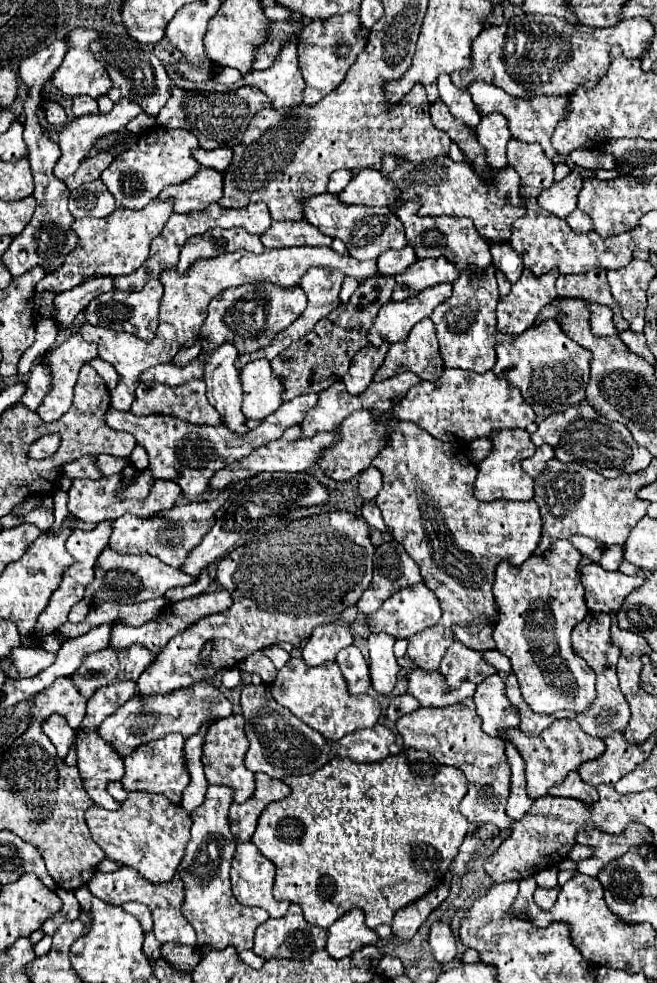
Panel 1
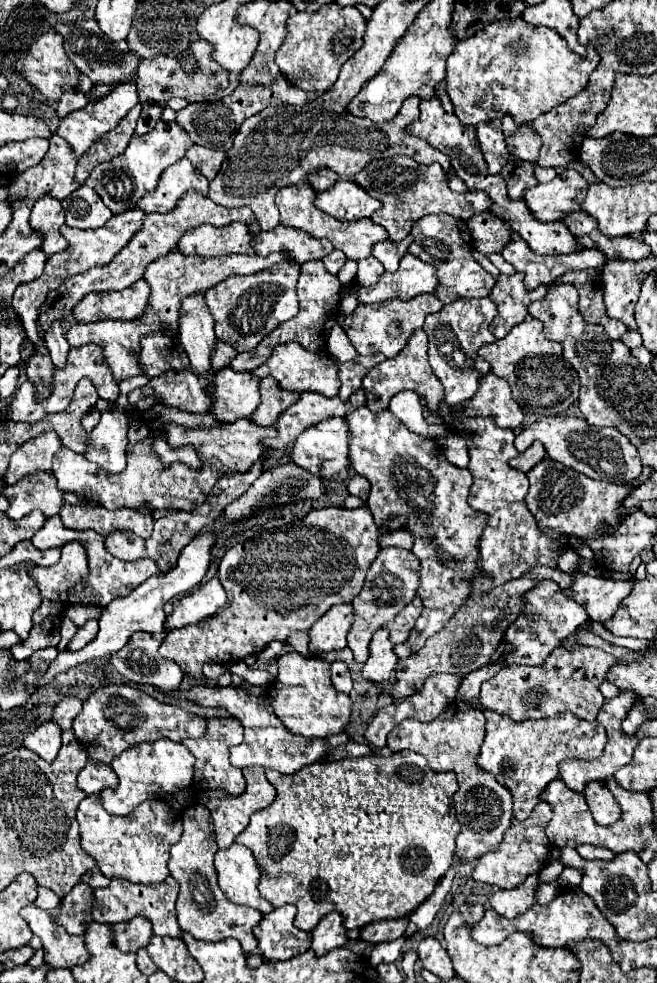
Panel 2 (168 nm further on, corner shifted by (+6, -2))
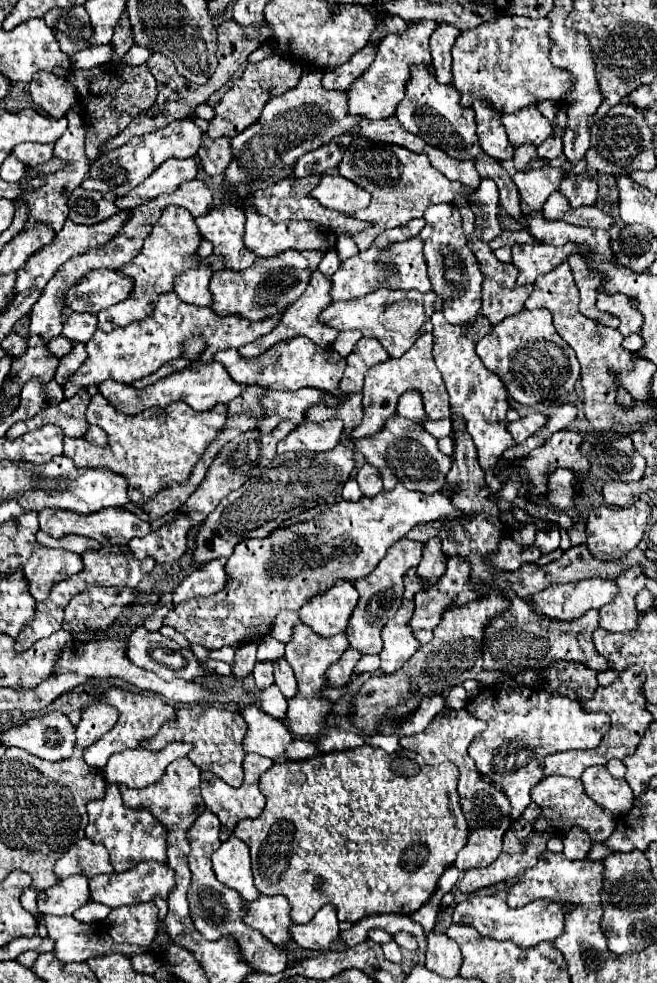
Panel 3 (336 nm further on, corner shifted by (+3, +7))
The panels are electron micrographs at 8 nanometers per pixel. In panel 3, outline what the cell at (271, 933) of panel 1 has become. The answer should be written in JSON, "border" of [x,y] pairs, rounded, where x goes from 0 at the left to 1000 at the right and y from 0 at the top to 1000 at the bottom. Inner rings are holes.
{"border":[[[394,911],[385,918],[373,918],[376,930],[370,938],[394,946],[419,962],[437,962],[440,954],[440,918],[431,911]]]}

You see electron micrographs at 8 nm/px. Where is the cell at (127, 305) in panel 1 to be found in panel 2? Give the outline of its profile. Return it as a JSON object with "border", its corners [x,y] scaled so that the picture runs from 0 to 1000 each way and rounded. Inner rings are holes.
{"border":[[[213,284],[189,296],[131,300],[113,312],[110,320],[122,329],[140,329],[149,325],[207,327],[219,322],[225,304],[228,304],[228,290],[219,284]]]}

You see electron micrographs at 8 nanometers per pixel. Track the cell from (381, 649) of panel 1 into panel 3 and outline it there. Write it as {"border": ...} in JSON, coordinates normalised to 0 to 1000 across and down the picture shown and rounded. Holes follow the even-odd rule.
{"border":[[[623,578],[616,582],[613,590],[616,590],[613,614],[604,621],[604,625],[598,627],[598,631],[589,633],[589,637],[580,643],[583,661],[580,661],[577,669],[580,669],[580,682],[586,686],[607,682],[607,678],[613,678],[619,673],[619,669],[626,669],[635,663],[635,659],[641,657],[623,637],[623,631],[632,621],[629,608],[635,602],[644,600],[644,590],[635,586],[635,578]]]}

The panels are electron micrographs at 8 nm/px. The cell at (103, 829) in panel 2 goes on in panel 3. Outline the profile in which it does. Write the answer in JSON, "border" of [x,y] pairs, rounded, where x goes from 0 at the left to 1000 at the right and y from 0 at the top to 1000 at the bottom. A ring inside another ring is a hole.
{"border":[[[175,798],[163,800],[160,812],[135,816],[132,826],[135,826],[135,838],[129,844],[132,852],[145,859],[157,859],[166,865],[175,887],[190,887],[218,875],[251,877],[254,846],[248,844],[248,840],[242,840],[239,832],[233,832],[227,824],[193,824],[187,820],[187,814],[181,812],[181,802]]]}

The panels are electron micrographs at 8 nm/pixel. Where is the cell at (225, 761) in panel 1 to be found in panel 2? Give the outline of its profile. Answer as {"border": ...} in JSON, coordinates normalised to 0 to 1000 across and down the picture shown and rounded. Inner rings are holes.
{"border":[[[323,729],[317,733],[317,744],[304,752],[280,752],[283,762],[298,770],[295,776],[295,795],[292,801],[301,805],[314,803],[341,803],[344,807],[362,811],[374,803],[374,792],[365,782],[350,778],[350,760],[368,756],[368,738],[356,729]]]}

